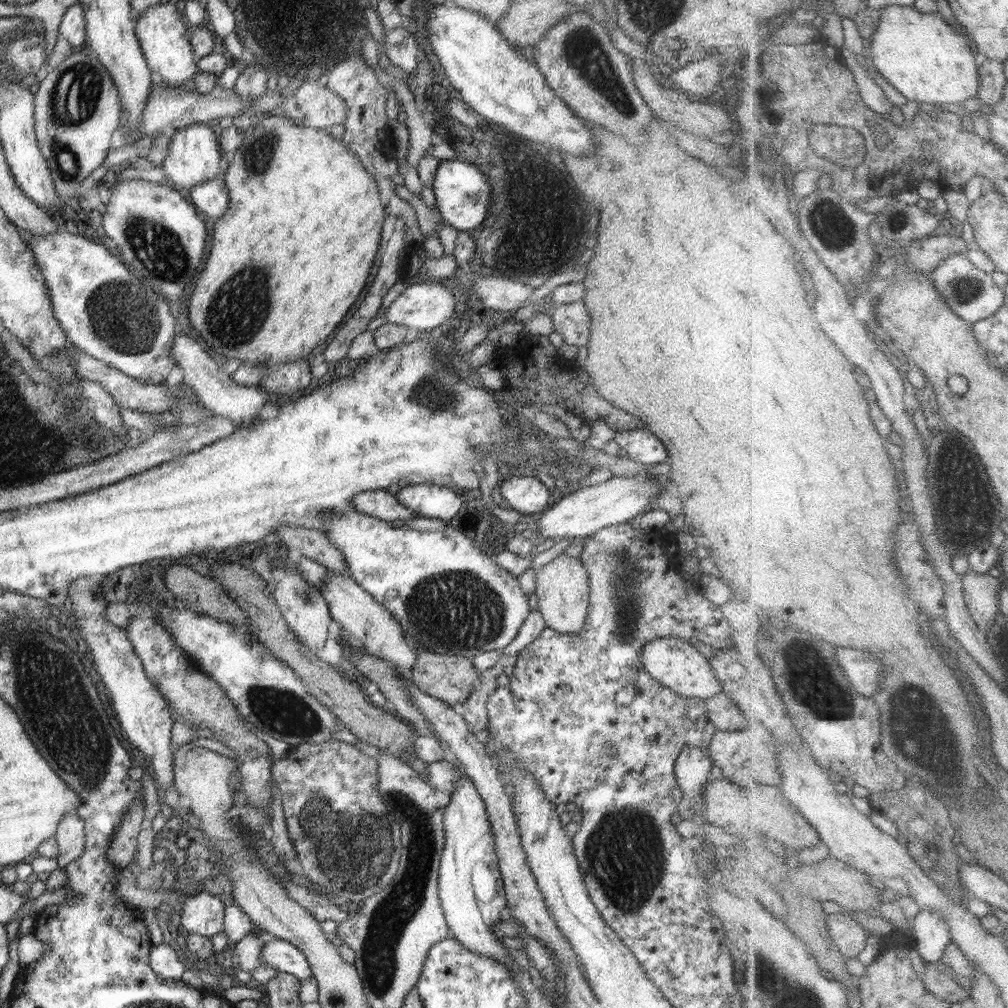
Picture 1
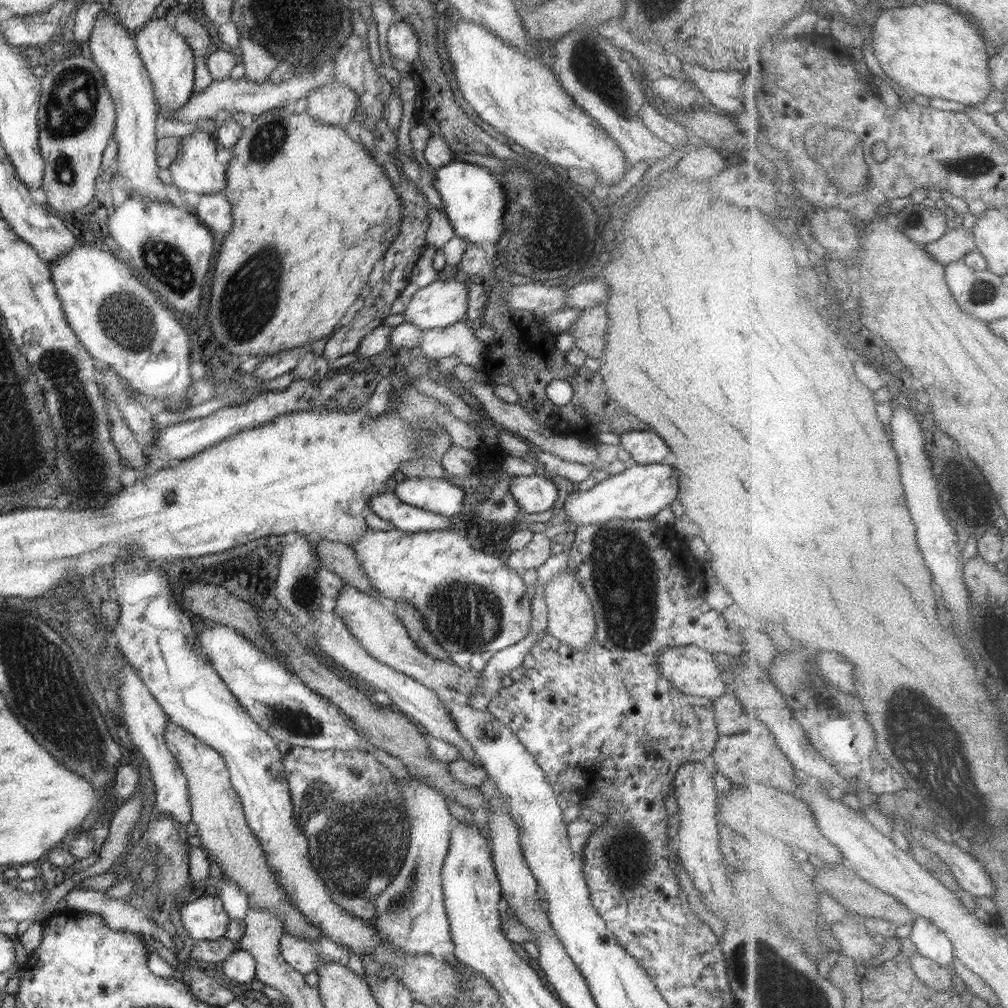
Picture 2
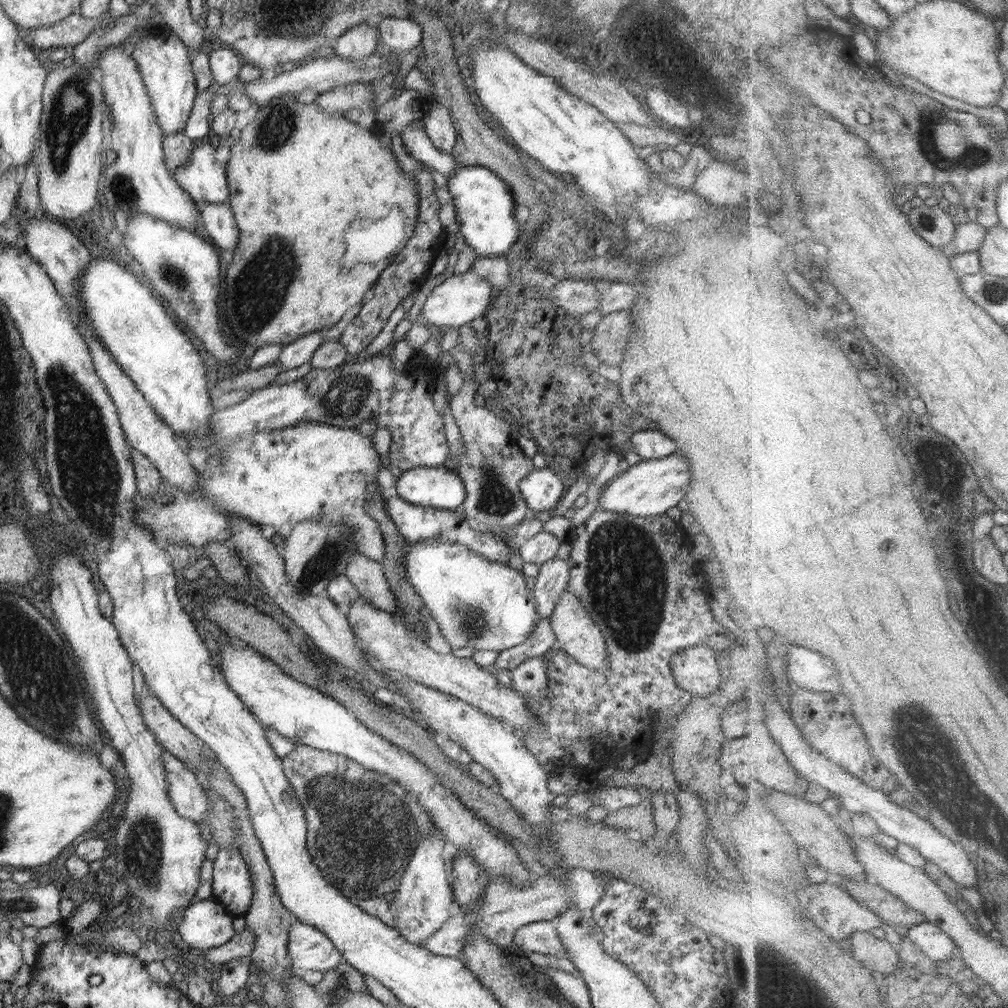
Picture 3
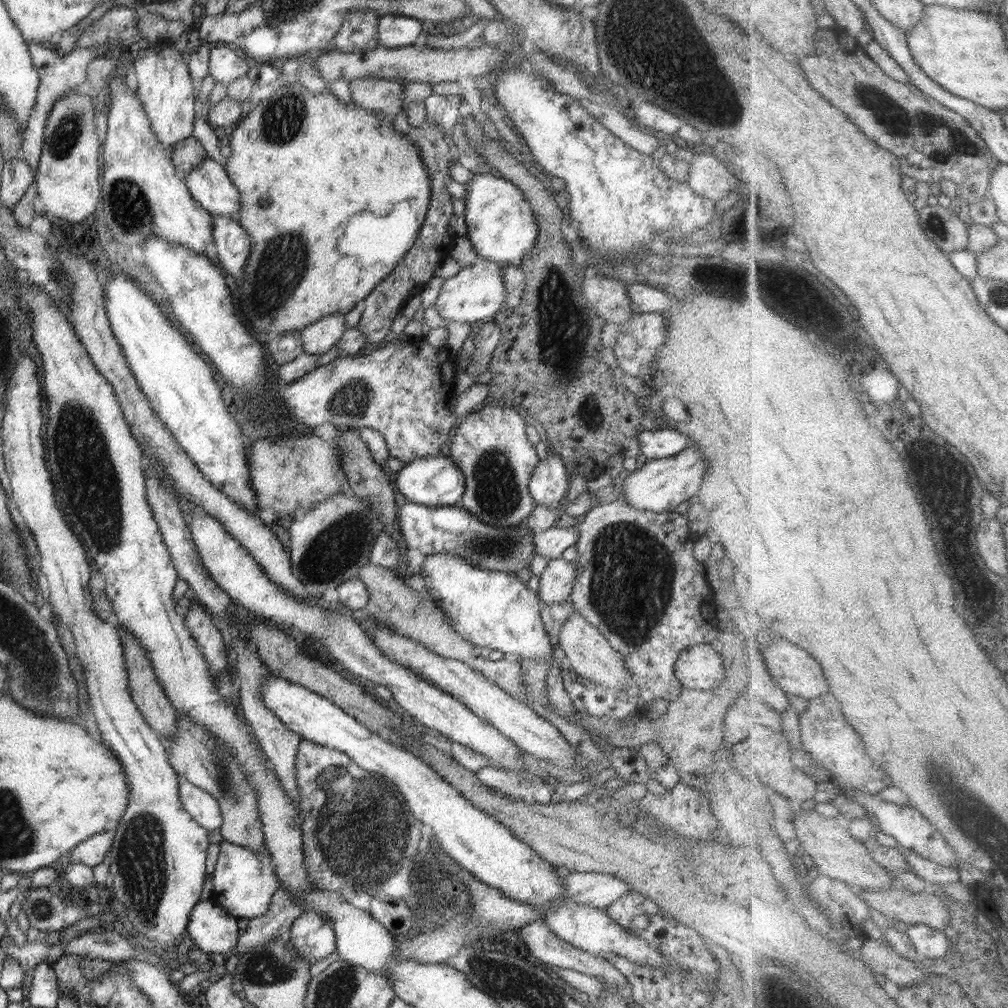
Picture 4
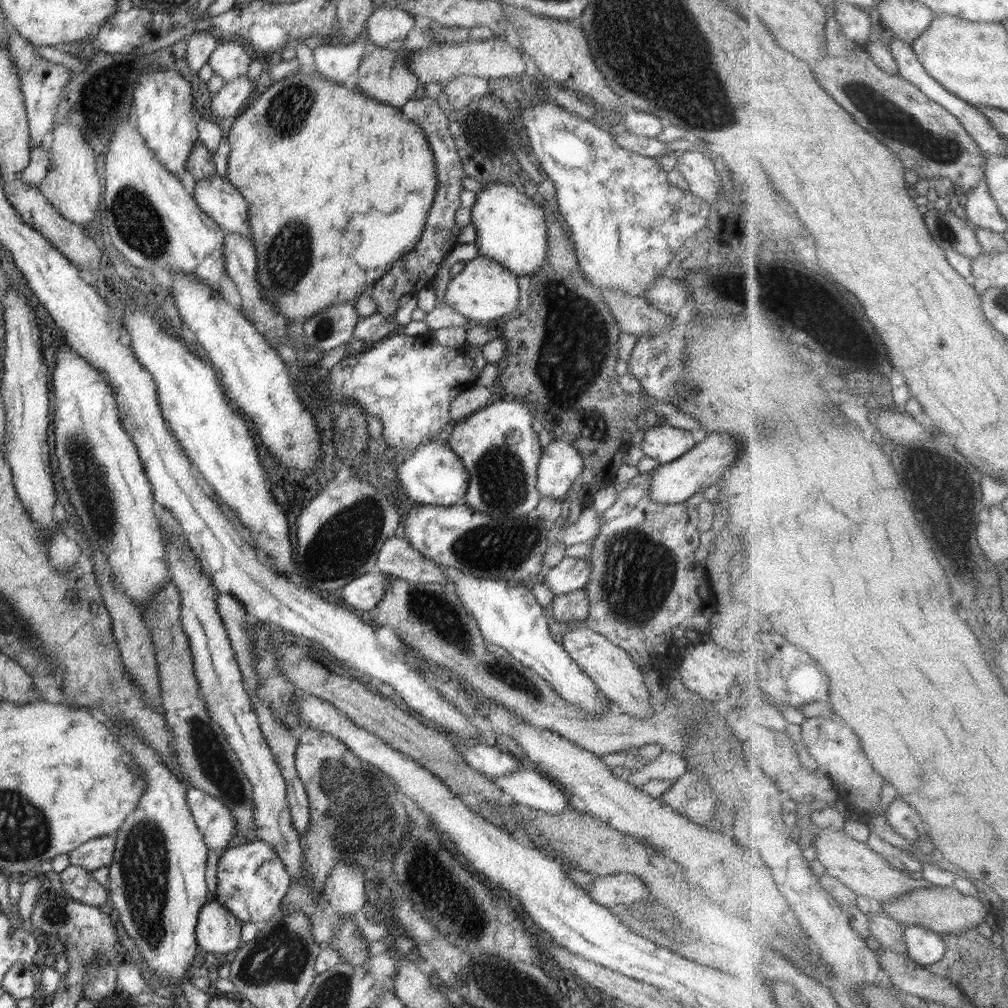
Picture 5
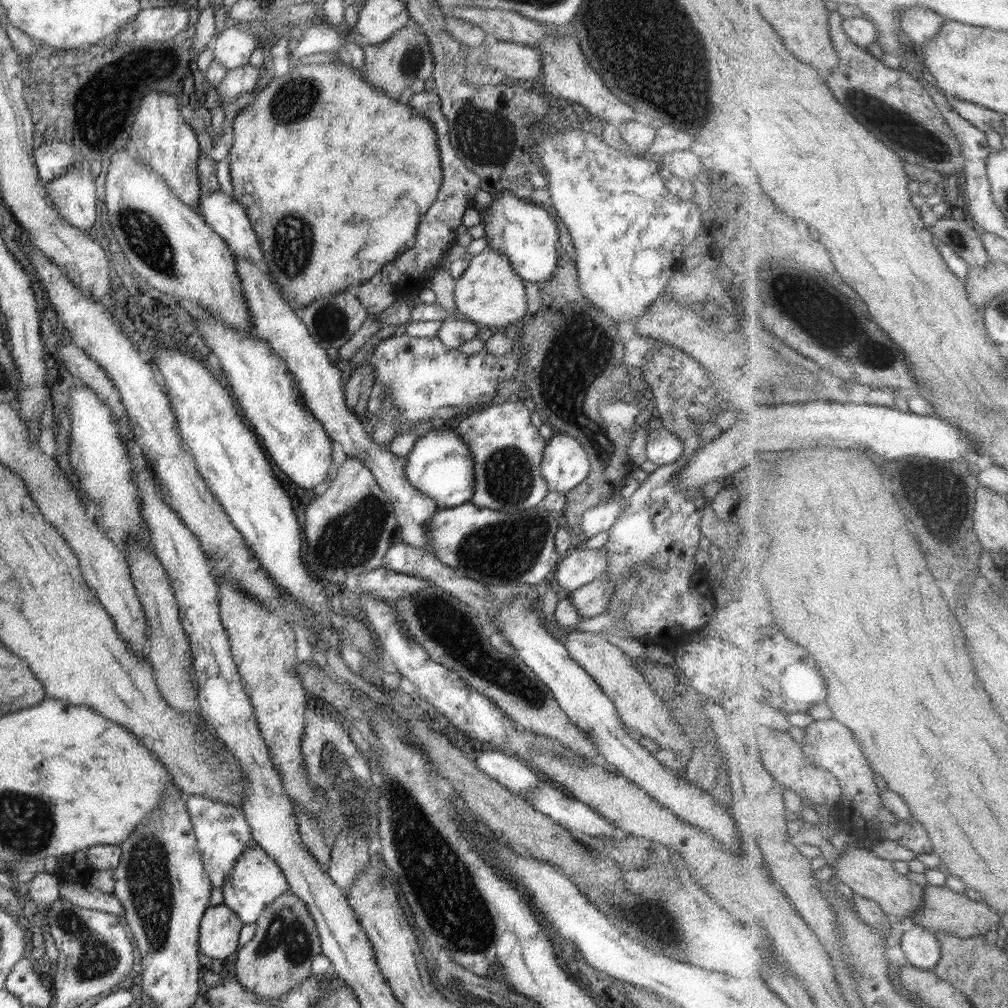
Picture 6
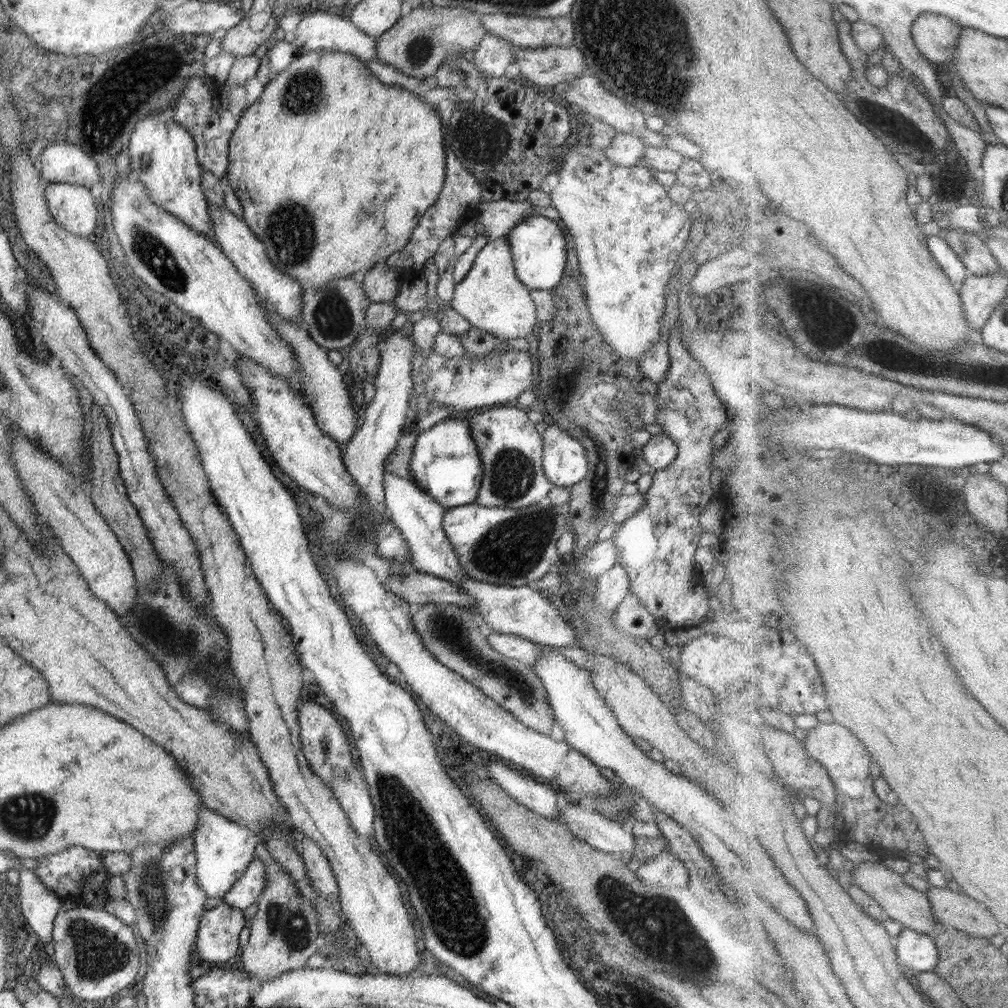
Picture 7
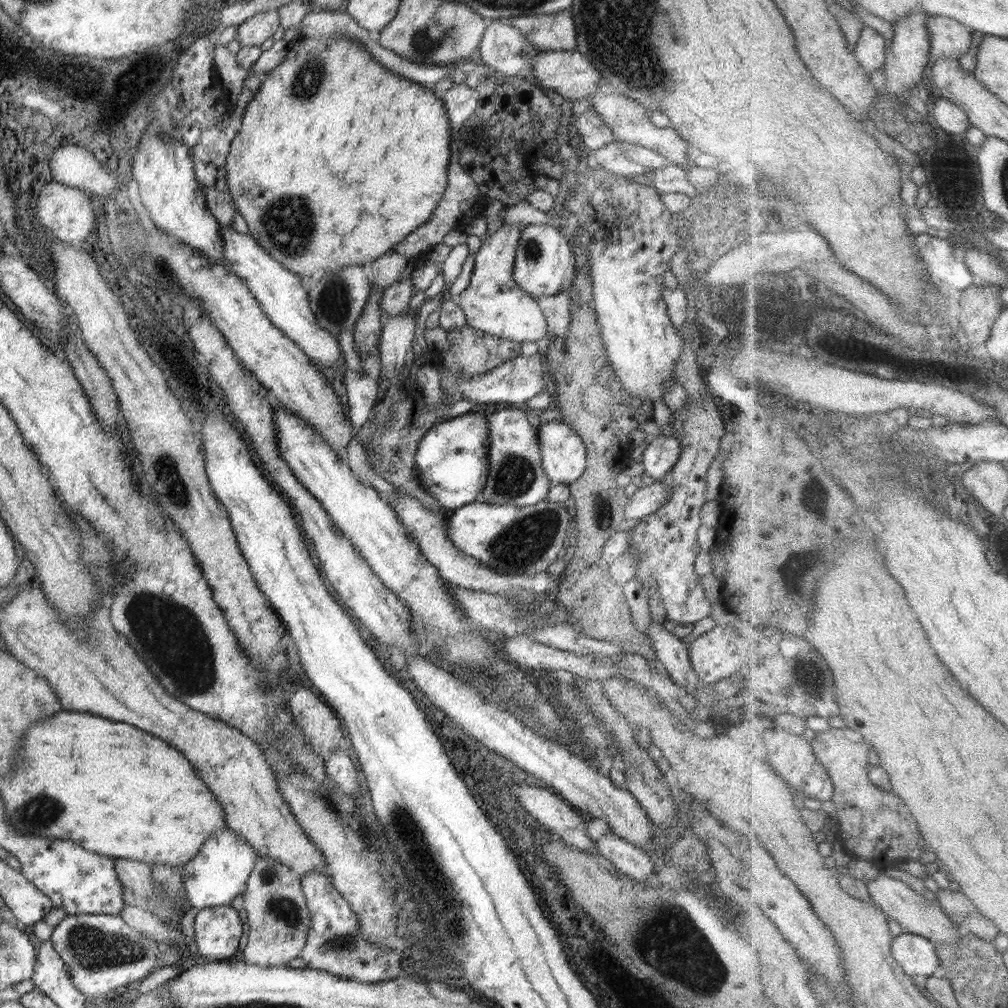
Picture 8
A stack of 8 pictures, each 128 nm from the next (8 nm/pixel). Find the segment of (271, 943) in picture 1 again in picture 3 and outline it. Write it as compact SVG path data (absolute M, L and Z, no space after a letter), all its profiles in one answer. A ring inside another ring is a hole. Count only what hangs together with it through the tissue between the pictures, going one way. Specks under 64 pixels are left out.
M295 920L288 934L287 954L299 973L336 968L345 958L334 944L317 928Z

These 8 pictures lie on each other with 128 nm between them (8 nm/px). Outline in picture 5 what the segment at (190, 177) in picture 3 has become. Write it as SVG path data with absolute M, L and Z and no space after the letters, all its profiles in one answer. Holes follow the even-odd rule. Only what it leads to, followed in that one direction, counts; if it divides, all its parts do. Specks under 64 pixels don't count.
M218 173L198 179L193 198L200 210L206 212L226 234L236 233L250 238L248 202L228 179Z

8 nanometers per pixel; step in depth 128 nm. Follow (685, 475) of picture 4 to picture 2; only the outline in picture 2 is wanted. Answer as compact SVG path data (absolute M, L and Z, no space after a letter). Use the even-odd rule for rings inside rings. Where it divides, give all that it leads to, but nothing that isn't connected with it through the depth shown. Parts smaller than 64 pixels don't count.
M635 464L620 474L610 474L603 481L597 481L594 488L586 492L574 491L563 504L566 520L574 531L579 526L606 522L614 518L622 520L650 520L666 506L670 506L679 495L679 480L675 468L670 464Z

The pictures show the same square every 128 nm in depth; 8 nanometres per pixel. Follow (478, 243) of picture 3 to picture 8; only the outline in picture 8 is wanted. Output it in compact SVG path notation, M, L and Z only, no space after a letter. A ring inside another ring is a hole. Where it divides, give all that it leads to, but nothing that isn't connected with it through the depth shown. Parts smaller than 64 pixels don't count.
M526 225L520 233L515 254L513 277L518 287L532 298L552 296L568 289L576 274L576 256L572 252L573 240L568 239L554 225Z

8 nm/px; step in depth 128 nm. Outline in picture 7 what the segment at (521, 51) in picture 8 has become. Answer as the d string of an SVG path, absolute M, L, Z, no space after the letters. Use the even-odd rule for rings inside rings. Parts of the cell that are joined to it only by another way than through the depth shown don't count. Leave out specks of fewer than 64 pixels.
M487 32L474 52L472 63L482 76L504 74L505 68L515 62L513 54L516 48L512 42Z

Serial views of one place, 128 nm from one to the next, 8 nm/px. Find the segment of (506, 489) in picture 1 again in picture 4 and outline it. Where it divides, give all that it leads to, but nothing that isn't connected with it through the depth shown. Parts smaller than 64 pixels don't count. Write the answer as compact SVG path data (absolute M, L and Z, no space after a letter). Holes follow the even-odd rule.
M548 453L532 471L528 481L528 491L537 505L556 506L564 502L570 487L565 462L561 456Z

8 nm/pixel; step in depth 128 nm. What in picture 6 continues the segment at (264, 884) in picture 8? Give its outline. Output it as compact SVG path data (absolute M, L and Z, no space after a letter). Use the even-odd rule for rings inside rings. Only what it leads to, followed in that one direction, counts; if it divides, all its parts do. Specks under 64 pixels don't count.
M287 890L264 909L256 921L254 938L238 949L235 977L248 992L258 995L261 1000L281 998L285 992L290 992L297 984L313 976L310 966L320 953L316 923L306 903Z

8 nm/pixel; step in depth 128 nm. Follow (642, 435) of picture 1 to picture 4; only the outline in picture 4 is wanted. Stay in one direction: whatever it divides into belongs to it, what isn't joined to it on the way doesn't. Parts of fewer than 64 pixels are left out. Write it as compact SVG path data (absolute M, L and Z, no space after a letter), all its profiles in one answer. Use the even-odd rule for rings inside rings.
M669 426L654 431L640 430L637 439L640 453L644 454L648 461L676 456L688 446L688 437Z

